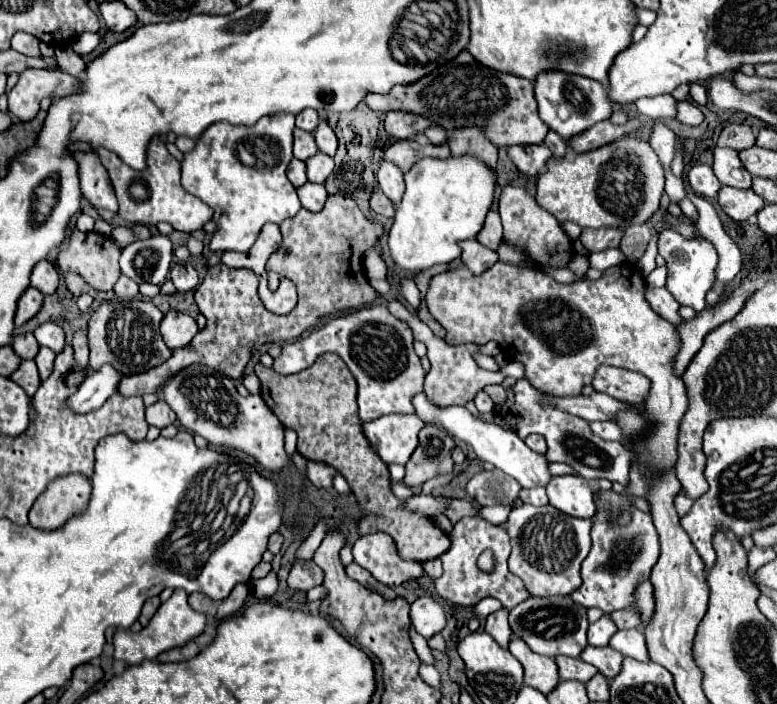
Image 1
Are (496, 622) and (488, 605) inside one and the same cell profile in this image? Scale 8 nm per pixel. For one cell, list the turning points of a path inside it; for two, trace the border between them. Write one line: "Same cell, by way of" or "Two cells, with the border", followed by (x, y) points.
Two cells, with the border (483, 620), (486, 619), (489, 615), (491, 615), (491, 613), (494, 613), (495, 611), (498, 611), (502, 608)

